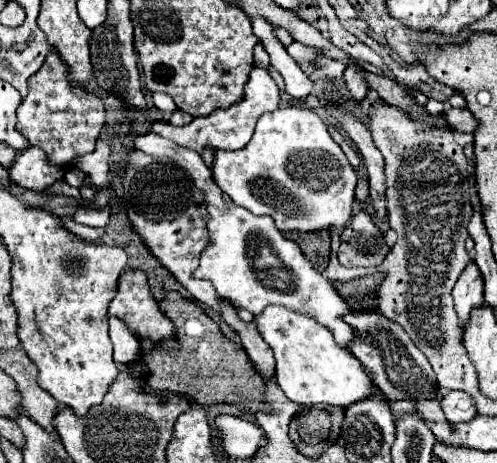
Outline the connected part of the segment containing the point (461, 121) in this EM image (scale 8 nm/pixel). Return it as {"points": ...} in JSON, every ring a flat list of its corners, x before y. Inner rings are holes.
{"points":[[447,109,443,111,445,113,445,119,449,121,449,129,453,131,465,131,465,133,473,133,475,127,477,127,477,121,473,119,471,111,469,109]]}

